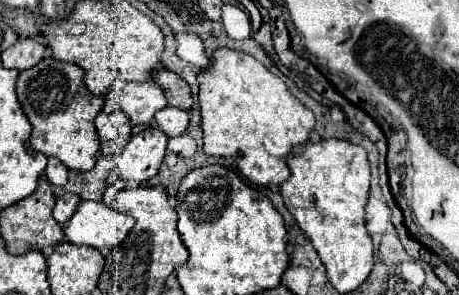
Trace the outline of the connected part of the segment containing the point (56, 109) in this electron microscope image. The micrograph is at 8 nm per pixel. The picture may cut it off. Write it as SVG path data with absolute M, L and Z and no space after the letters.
M44 58L34 68L20 72L16 90L18 90L18 100L24 106L24 112L32 124L32 138L30 138L32 148L46 156L54 156L62 160L70 170L86 172L86 170L92 170L98 158L98 134L94 130L94 118L102 110L104 98L90 94L82 78L84 78L84 72L76 64L66 64L54 58Z

